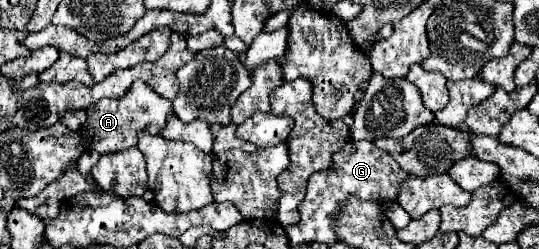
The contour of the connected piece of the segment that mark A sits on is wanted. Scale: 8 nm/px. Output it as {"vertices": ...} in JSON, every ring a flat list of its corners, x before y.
{"vertices":[[136,80,132,88,122,98,100,98,96,104,86,108,86,122,82,124,80,134,84,136,84,146,88,150,96,150,98,154,120,152,124,148,132,148,138,144,138,130,146,130,150,134,160,134,168,116,172,116,172,102,152,92,148,84]]}

